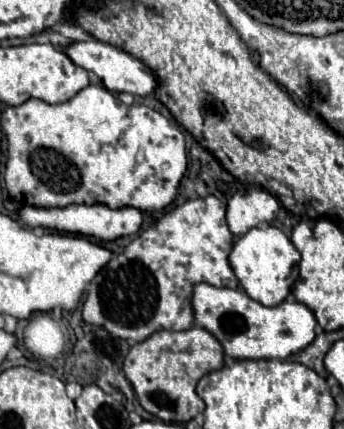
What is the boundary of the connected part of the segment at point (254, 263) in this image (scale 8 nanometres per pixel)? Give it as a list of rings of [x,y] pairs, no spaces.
[[[272,224],[250,228],[250,232],[238,238],[238,242],[230,252],[230,266],[242,290],[252,300],[258,300],[260,304],[266,306],[276,306],[284,302],[284,298],[290,294],[290,288],[298,278],[298,262],[300,262],[300,254],[294,248],[294,244],[286,238],[286,234],[280,228]]]

